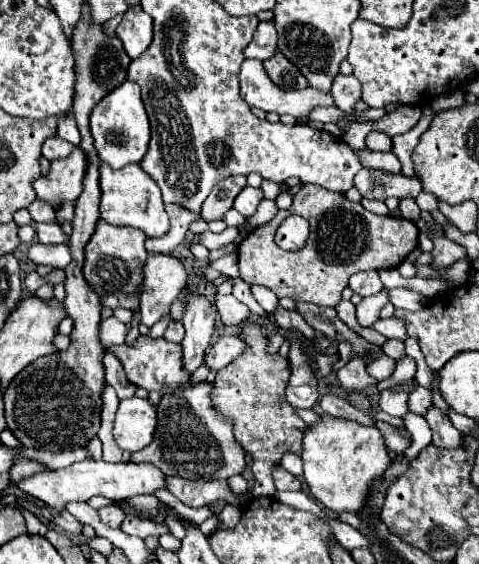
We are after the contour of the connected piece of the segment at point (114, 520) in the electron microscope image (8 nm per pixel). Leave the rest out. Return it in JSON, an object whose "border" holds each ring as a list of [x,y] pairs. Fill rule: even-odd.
{"border":[[[110,505],[110,507],[102,507],[102,509],[98,509],[98,515],[100,515],[102,523],[108,525],[108,527],[120,527],[122,521],[124,521],[124,517],[126,517],[116,505]]]}

